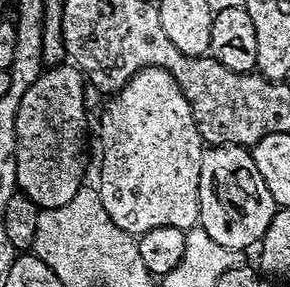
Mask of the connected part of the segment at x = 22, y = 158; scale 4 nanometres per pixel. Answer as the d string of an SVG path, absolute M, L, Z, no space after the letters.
M53 65L44 72L43 84L45 83L45 95L34 94L33 99L33 123L25 123L25 121L17 124L17 186L20 194L26 195L38 209L48 209L50 207L62 207L67 205L67 201L71 201L77 196L77 192L82 190L83 183L81 178L85 175L85 159L81 154L85 151L85 91L87 92L87 80L76 66Z

